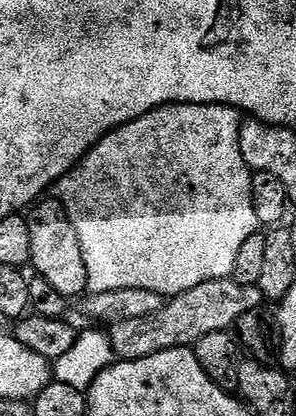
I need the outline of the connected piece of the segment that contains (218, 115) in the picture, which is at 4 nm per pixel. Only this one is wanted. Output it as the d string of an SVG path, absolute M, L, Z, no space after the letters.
M167 104L164 108L155 108L150 114L106 134L62 179L56 181L55 199L66 210L68 221L74 226L78 234L78 242L82 246L82 258L86 262L88 271L89 293L117 292L133 288L154 290L159 296L171 298L180 292L194 290L194 286L202 286L202 282L227 280L231 277L234 258L238 258L238 250L242 250L242 242L246 242L246 238L250 238L262 228L258 214L254 214L252 201L254 173L242 158L240 149L241 123L241 113L226 104Z

